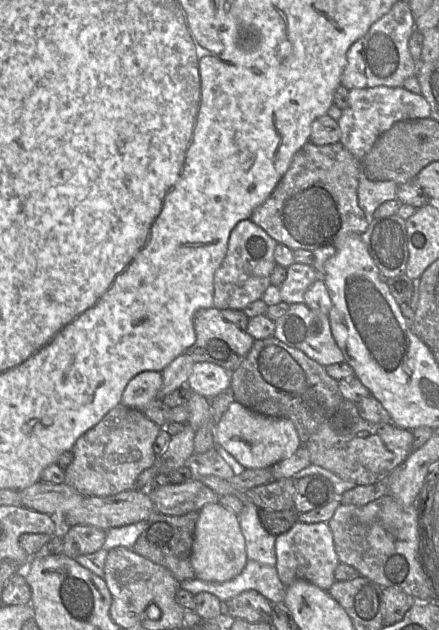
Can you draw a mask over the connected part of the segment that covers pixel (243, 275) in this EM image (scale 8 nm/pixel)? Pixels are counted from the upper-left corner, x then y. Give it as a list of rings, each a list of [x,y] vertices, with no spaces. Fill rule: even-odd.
[[[250,219],[239,221],[230,233],[225,257],[213,276],[213,307],[243,310],[250,303],[261,299],[271,285],[270,276],[277,264],[274,256],[277,244]]]

